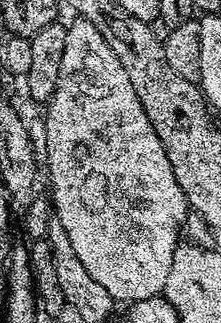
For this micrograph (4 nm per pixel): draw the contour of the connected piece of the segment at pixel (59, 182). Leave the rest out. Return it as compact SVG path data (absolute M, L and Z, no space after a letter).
M77 17L72 20L65 28L65 44L63 45L63 65L59 65L59 81L55 85L55 93L50 97L47 106L44 108L45 111L45 155L43 151L43 163L49 166L49 187L53 190L51 194L51 202L55 217L62 222L63 227L67 231L69 237L71 237L72 248L75 249L76 256L83 261L84 268L87 269L88 273L91 273L91 277L94 278L99 285L103 286L103 289L107 290L107 293L111 295L114 302L130 303L137 302L139 300L147 300L160 296L165 289L167 283L167 275L171 270L172 258L175 257L175 251L179 246L179 240L183 235L183 228L185 226L185 218L191 214L189 210L189 202L185 200L185 194L183 189L179 189L179 181L175 181L175 169L171 169L171 161L167 157L165 152L165 146L163 141L159 141L156 129L151 125L151 121L147 117L147 113L143 113L143 105L139 101L139 97L135 93L135 85L131 85L131 77L127 77L127 69L123 69L123 65L119 65L119 57L115 57L115 53L111 53L111 45L107 45L107 41L103 41L103 33L99 33L99 29L95 29L95 25L91 25L91 21Z

